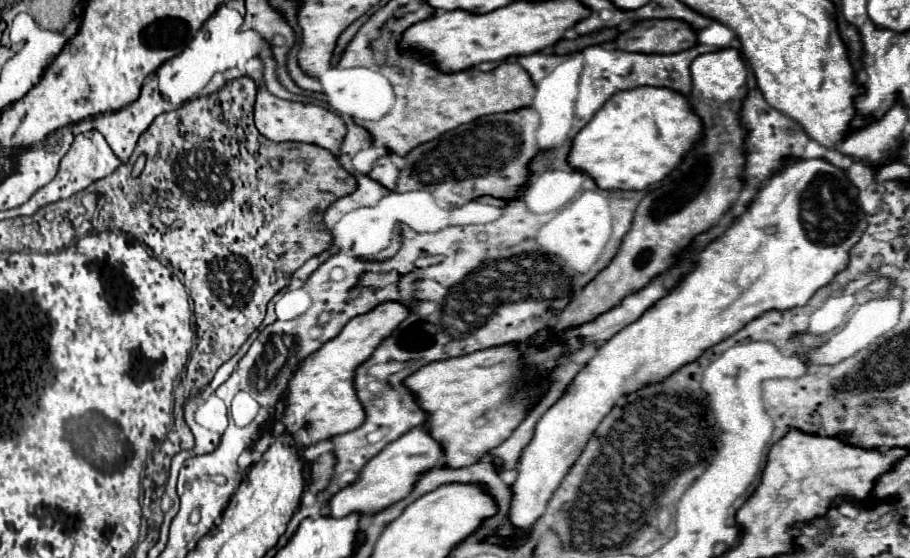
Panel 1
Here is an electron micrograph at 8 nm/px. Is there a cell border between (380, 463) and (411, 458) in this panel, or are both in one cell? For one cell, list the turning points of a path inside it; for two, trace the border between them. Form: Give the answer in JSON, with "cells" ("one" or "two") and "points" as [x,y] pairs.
{"cells":"one","points":[[398,467]]}

